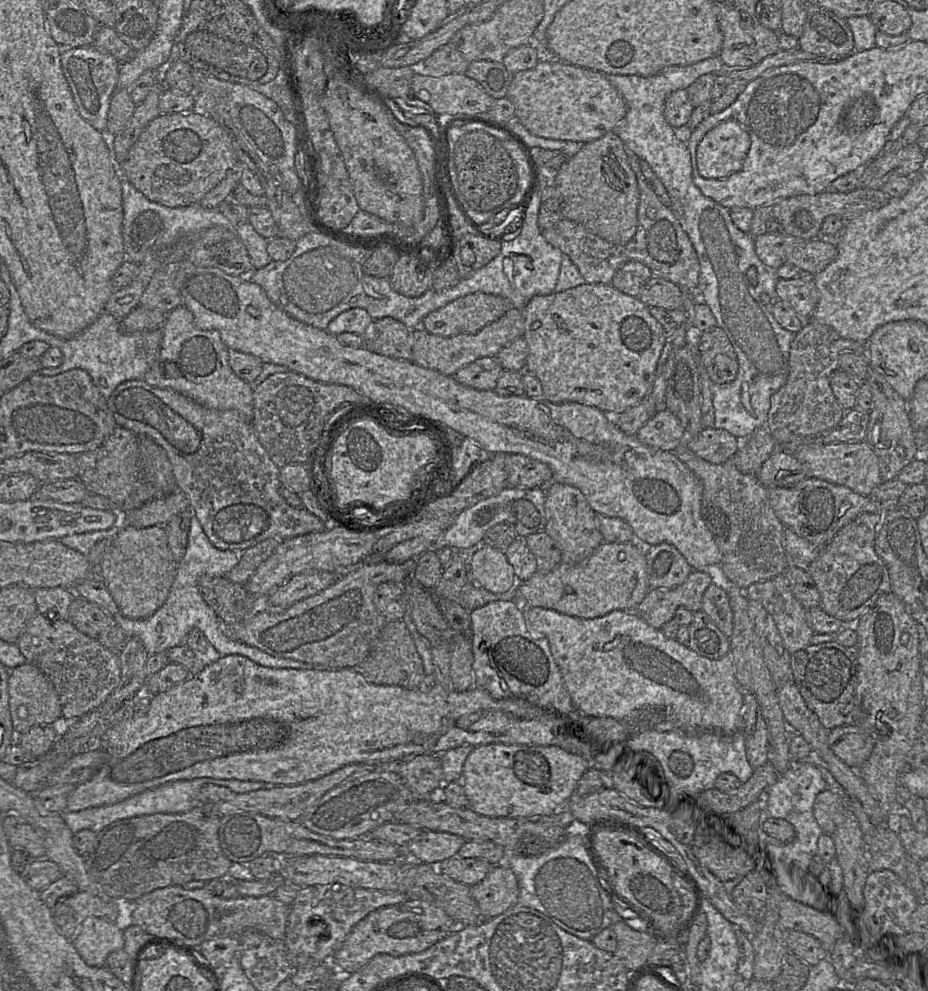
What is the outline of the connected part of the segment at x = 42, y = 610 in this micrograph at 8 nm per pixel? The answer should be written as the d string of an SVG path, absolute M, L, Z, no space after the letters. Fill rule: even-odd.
M62 587L39 588L33 591L38 613L51 620L69 620L69 606L76 594Z

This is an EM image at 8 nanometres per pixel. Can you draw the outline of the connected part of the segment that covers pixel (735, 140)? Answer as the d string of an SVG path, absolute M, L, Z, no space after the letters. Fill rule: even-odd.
M726 120L712 128L697 147L699 174L707 179L725 179L741 170L751 139L735 120Z

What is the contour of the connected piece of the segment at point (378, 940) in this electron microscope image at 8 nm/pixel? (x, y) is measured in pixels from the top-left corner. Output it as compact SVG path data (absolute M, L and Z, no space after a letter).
M409 899L398 905L382 907L369 913L351 930L335 951L329 964L333 969L353 974L379 954L401 956L420 953L466 925L456 923L445 911L426 901Z

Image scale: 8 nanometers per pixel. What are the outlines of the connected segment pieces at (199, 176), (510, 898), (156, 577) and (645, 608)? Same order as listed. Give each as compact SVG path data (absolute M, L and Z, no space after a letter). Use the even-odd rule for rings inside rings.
M194 108L190 112L160 114L153 119L132 146L127 158L117 166L122 178L127 179L150 201L176 208L199 203L229 171L238 167L238 158L226 131L211 117Z
M493 865L482 881L470 888L484 919L495 918L518 903L518 880L508 867Z
M125 526L111 540L99 565L102 580L119 612L130 619L152 616L166 601L177 565L168 548L164 526Z
M692 570L687 579L678 586L650 590L635 612L647 624L660 629L673 619L679 607L692 613L700 610L703 594L710 584L712 581L707 572Z

